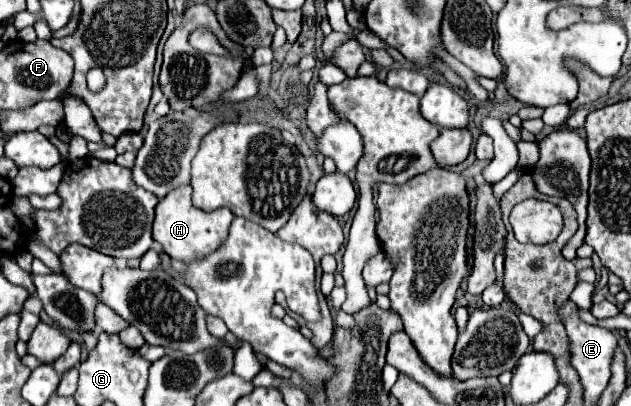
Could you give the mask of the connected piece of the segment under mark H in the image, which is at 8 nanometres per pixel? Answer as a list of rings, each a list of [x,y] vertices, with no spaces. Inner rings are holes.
[[[181,186],[169,192],[155,208],[153,222],[153,240],[161,244],[163,252],[173,260],[195,262],[211,252],[215,252],[227,238],[229,226],[233,220],[233,212],[229,208],[217,208],[215,212],[203,212],[191,204],[191,186]]]

